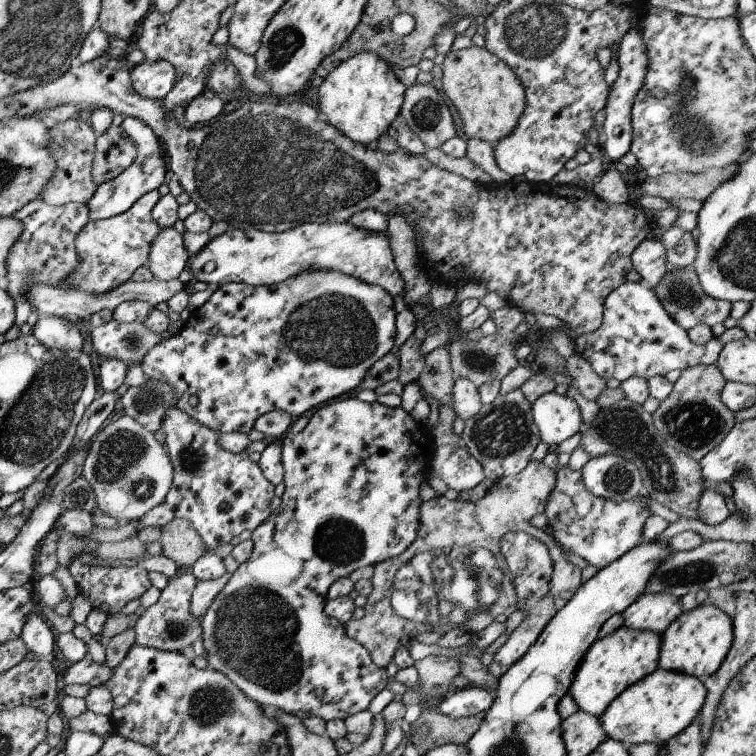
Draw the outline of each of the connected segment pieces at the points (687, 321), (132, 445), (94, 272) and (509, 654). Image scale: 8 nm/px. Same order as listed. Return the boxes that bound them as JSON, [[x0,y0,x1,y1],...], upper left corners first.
[[652,265,731,331],[80,415,172,525],[59,190,161,294],[491,532,560,668]]

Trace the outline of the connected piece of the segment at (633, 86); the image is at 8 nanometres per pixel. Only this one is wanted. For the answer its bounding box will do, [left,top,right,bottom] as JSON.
[600,24,647,164]

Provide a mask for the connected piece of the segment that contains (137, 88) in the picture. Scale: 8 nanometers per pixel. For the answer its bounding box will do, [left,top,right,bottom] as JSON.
[129,60,175,100]

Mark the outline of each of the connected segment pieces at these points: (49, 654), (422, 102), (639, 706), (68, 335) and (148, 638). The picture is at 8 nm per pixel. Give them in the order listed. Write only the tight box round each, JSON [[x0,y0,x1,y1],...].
[[20,611,55,659],[398,84,455,149],[599,669,705,749],[31,316,83,350],[133,571,201,652]]

